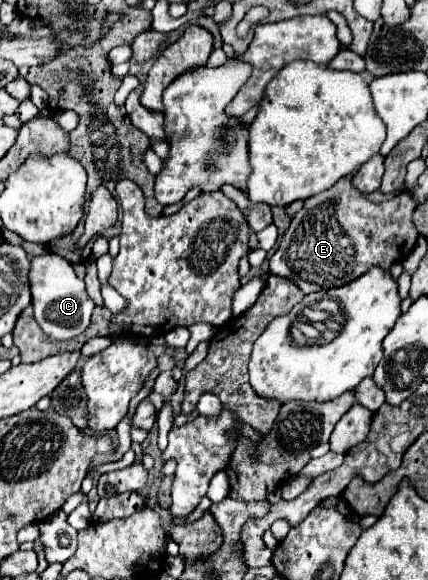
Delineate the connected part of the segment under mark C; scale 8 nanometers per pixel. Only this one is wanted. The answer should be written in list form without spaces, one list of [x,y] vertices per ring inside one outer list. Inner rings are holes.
[[[48,252],[30,258],[30,294],[32,294],[34,320],[50,338],[70,340],[82,334],[90,324],[94,302],[86,294],[84,282],[74,274],[74,268],[62,256]]]

